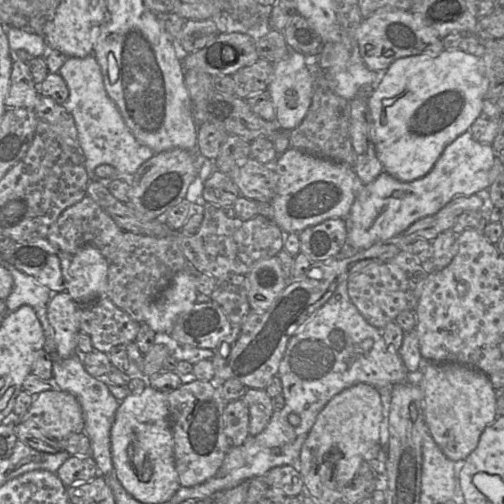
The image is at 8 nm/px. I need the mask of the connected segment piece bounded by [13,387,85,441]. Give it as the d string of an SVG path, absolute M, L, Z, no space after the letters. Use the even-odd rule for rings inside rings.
M54 387L34 395L26 414L13 420L26 426L35 426L44 436L55 441L70 434L84 433L85 427L77 398Z

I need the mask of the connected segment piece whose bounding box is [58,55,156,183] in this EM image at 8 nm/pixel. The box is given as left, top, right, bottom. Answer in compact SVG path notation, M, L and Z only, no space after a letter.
M93 55L84 58L67 57L58 74L69 91L62 106L74 119L79 150L85 159L84 168L88 178L100 183L102 178L97 177L94 170L102 164L114 167L118 173L133 175L156 154L149 147L140 144L126 126L118 108L106 93L100 66Z

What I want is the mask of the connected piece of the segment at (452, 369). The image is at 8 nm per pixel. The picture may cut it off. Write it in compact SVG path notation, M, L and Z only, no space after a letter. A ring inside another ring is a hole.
M422 357L415 382L423 394L424 420L431 437L447 458L453 462L465 460L477 447L484 429L497 418L497 390L493 388L490 379L482 371L468 365L455 362L433 362Z

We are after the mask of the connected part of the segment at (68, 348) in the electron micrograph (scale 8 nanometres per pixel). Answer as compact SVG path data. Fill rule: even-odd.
M66 291L52 295L47 305L47 317L54 330L56 356L66 359L77 353L78 305Z

